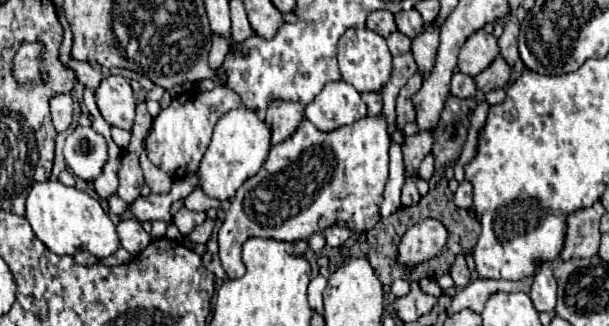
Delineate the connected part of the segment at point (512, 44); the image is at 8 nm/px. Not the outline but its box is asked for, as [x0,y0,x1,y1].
[498,21,518,67]

